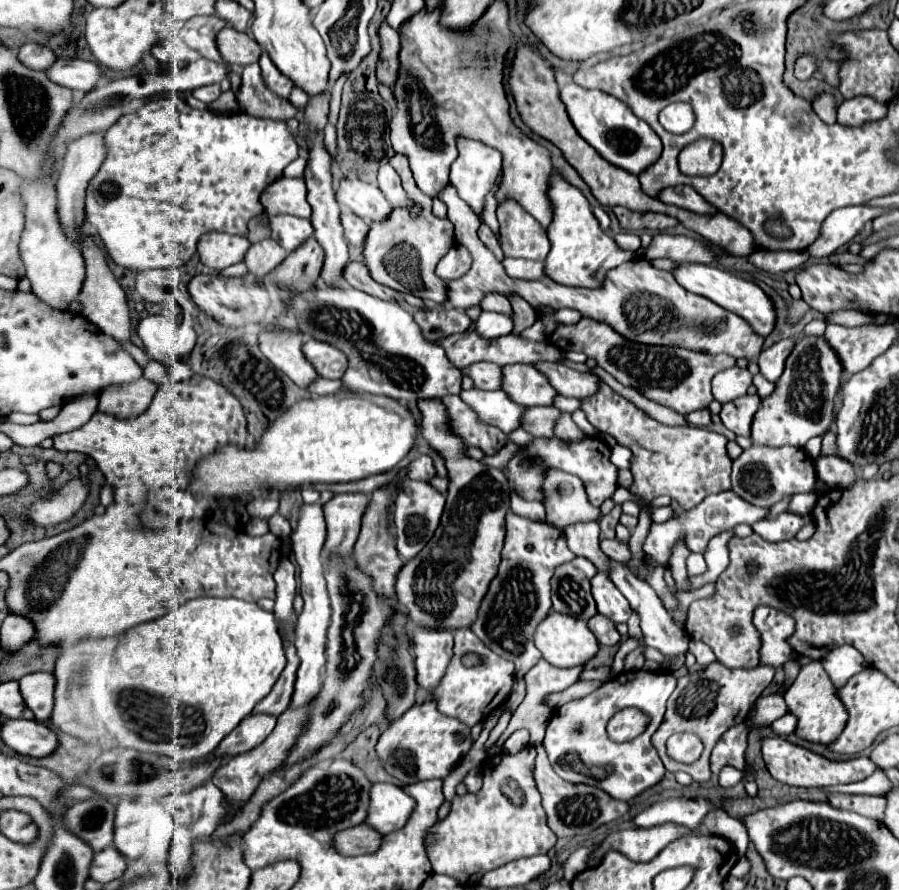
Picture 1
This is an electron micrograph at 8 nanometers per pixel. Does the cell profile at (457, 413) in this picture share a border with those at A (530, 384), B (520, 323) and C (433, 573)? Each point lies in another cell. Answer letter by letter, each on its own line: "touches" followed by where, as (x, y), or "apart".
A: apart
B: apart
C: touches (450, 427)

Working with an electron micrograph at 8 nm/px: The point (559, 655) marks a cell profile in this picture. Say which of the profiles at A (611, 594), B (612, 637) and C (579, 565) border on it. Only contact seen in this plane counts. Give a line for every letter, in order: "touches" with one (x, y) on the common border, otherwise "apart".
A: apart
B: touches (592, 632)
C: touches (569, 614)

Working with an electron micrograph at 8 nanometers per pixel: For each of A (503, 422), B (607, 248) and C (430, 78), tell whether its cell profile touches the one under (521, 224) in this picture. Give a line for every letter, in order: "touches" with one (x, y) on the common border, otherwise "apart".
A: apart
B: touches (550, 245)
C: touches (525, 210)

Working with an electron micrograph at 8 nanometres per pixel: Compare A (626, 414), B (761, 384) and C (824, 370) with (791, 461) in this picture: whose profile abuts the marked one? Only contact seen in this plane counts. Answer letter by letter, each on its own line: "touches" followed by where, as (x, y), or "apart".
A: touches (730, 475)
B: apart
C: touches (778, 446)

